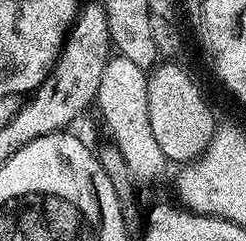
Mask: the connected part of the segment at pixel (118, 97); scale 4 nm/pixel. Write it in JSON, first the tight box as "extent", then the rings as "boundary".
{"extent":[94,56,166,180],"boundary":[[[112,56],[102,72],[94,103],[95,109],[100,109],[100,114],[108,125],[108,134],[112,137],[111,145],[122,154],[132,175],[140,180],[154,177],[166,166],[164,153],[162,148],[158,148],[158,140],[154,140],[154,131],[151,128],[148,79],[149,75],[142,68],[138,68],[138,64]]]}

